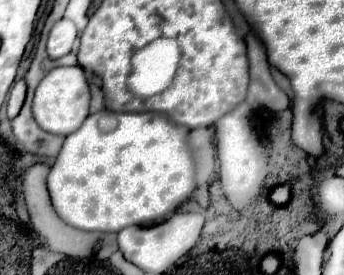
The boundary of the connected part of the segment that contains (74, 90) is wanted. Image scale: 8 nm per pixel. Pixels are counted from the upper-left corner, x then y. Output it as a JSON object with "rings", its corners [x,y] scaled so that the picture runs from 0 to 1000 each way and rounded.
{"rings":[[[230,236],[166,244],[148,265],[137,265],[137,280],[113,302],[113,316],[102,331],[102,360],[96,360],[96,418],[119,469],[195,498],[212,476],[224,476],[241,455],[241,440],[253,433],[259,367],[265,367],[265,338],[259,338],[247,258]]]}

